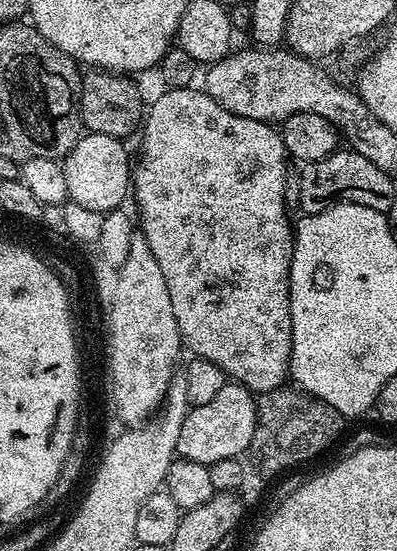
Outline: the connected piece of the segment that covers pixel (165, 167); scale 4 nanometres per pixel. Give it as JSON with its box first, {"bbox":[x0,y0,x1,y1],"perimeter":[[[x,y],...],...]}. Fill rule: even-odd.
{"bbox":[133,88,295,396],"perimeter":[[[170,88],[162,91],[164,94],[156,100],[155,103],[148,105],[145,110],[145,117],[141,123],[141,135],[143,134],[143,159],[133,170],[133,198],[139,201],[139,218],[137,214],[137,222],[141,227],[145,240],[149,242],[149,249],[153,252],[154,259],[157,260],[158,267],[161,268],[162,275],[165,278],[166,287],[168,289],[169,299],[173,303],[173,316],[179,325],[179,337],[182,345],[187,346],[190,352],[196,358],[204,358],[213,364],[217,364],[217,368],[221,368],[224,375],[230,381],[237,382],[239,385],[250,390],[252,394],[258,396],[269,392],[271,389],[282,387],[288,381],[291,373],[291,349],[293,348],[293,324],[291,323],[291,257],[293,256],[293,248],[295,247],[295,231],[293,222],[287,219],[287,162],[289,163],[289,155],[286,148],[283,147],[282,133],[272,123],[262,122],[261,120],[249,120],[245,116],[237,116],[233,112],[229,112],[225,108],[221,108],[221,104],[217,104],[217,100],[213,100],[202,89],[188,88],[186,90],[173,90]]]}

